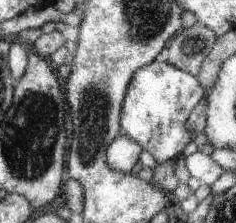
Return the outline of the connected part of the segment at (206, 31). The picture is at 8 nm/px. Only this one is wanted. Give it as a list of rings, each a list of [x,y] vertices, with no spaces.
[[[199,22],[192,27],[183,28],[167,46],[167,62],[199,76],[202,64],[211,54],[218,37],[212,28]]]

